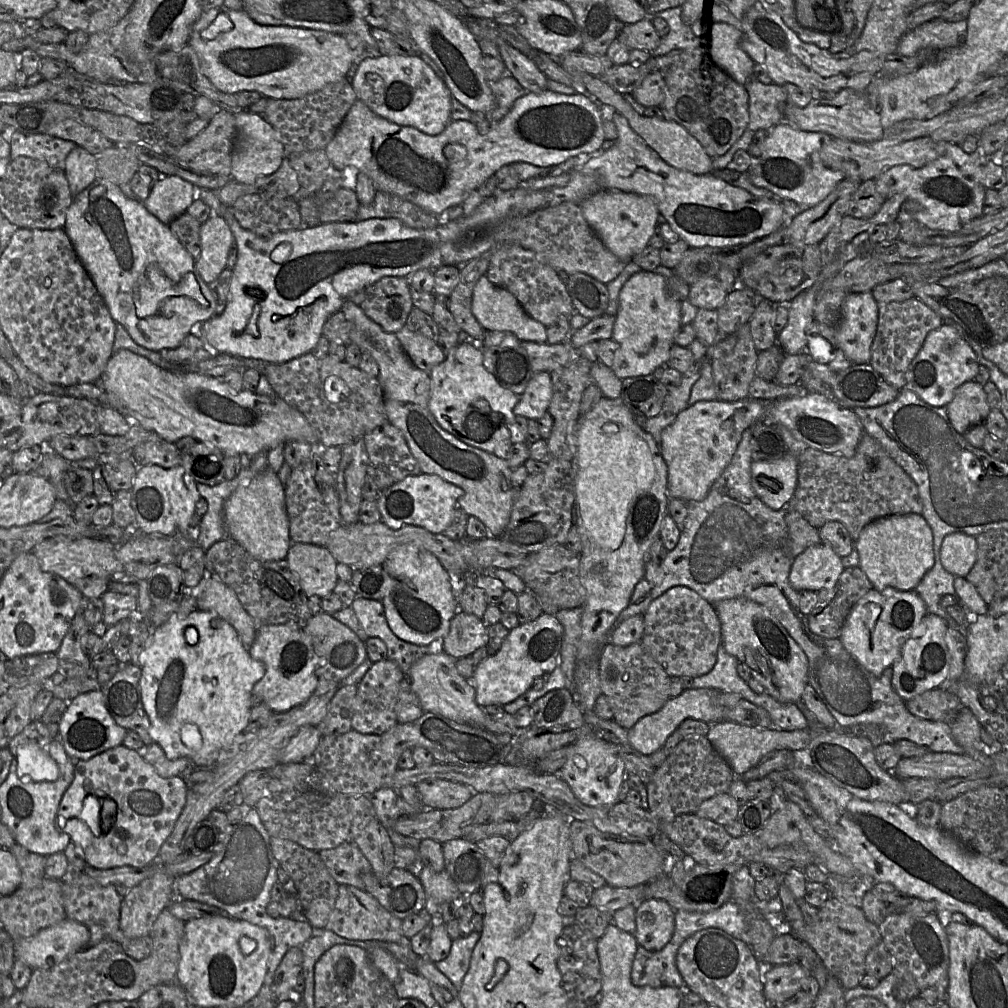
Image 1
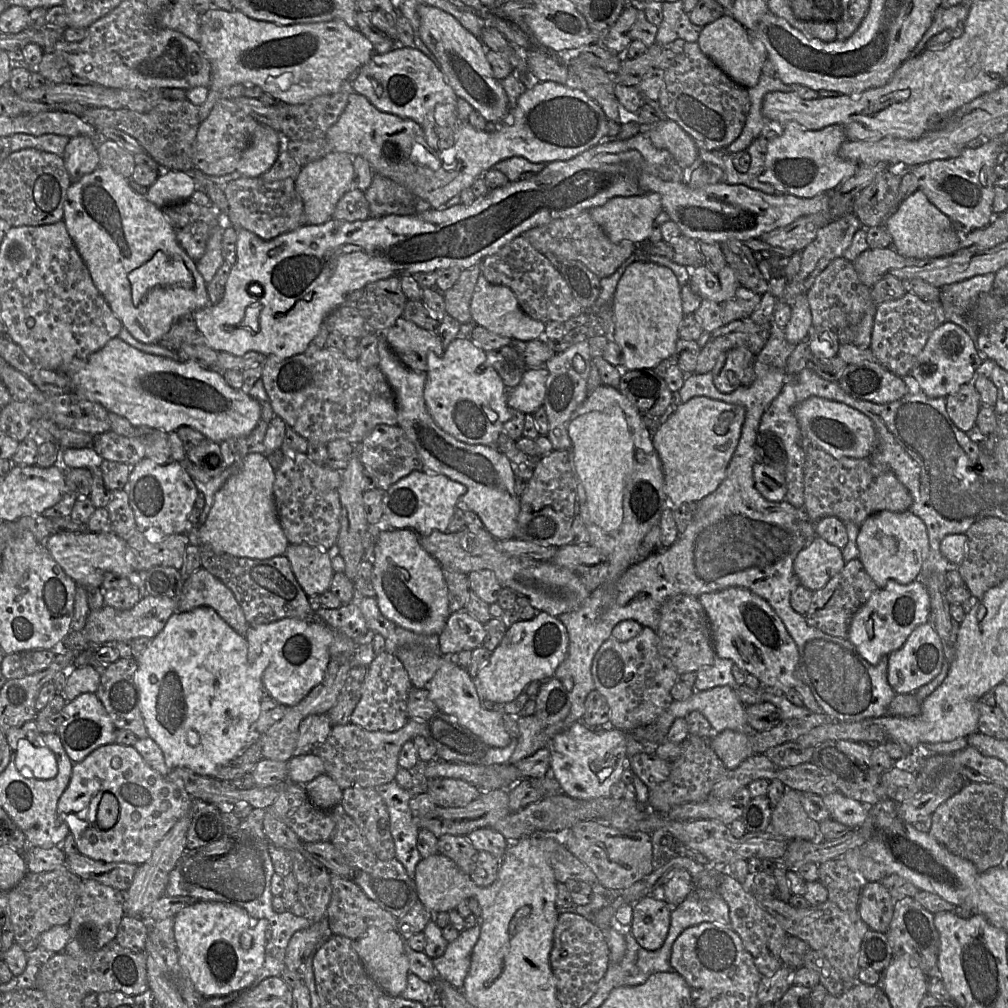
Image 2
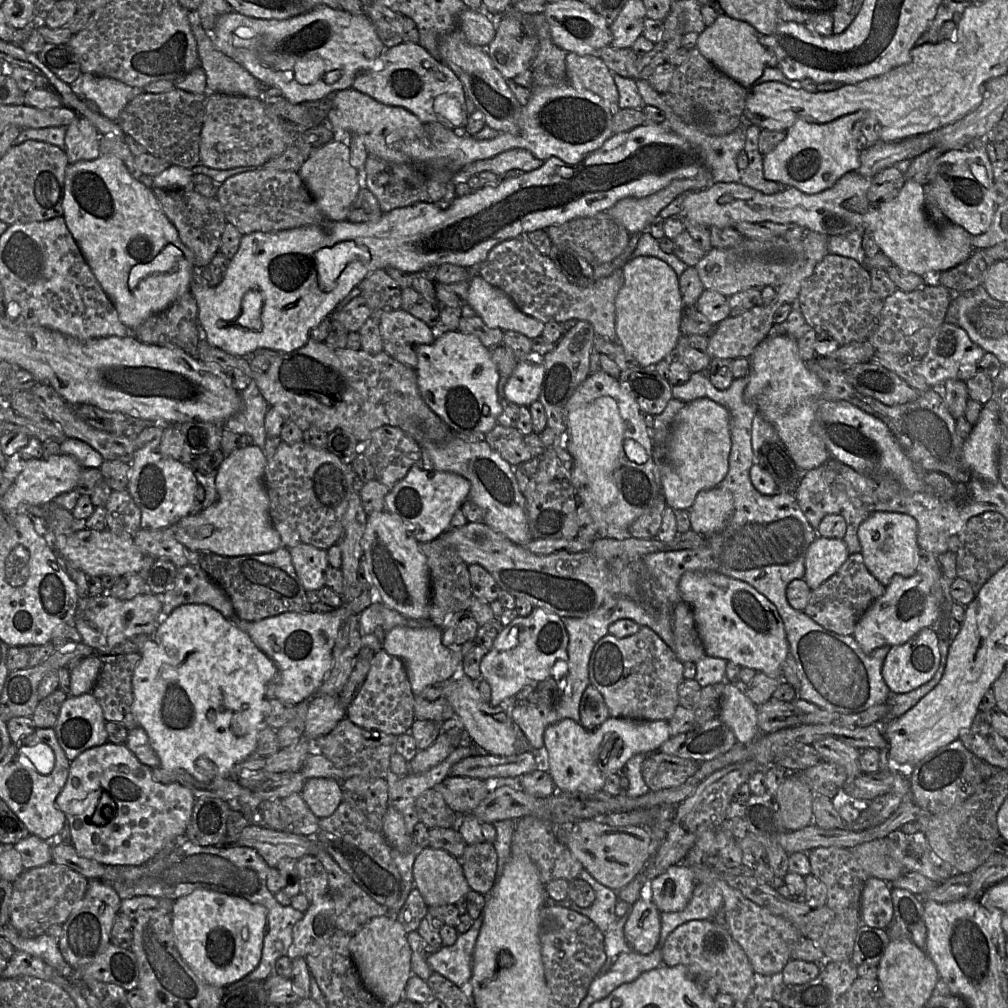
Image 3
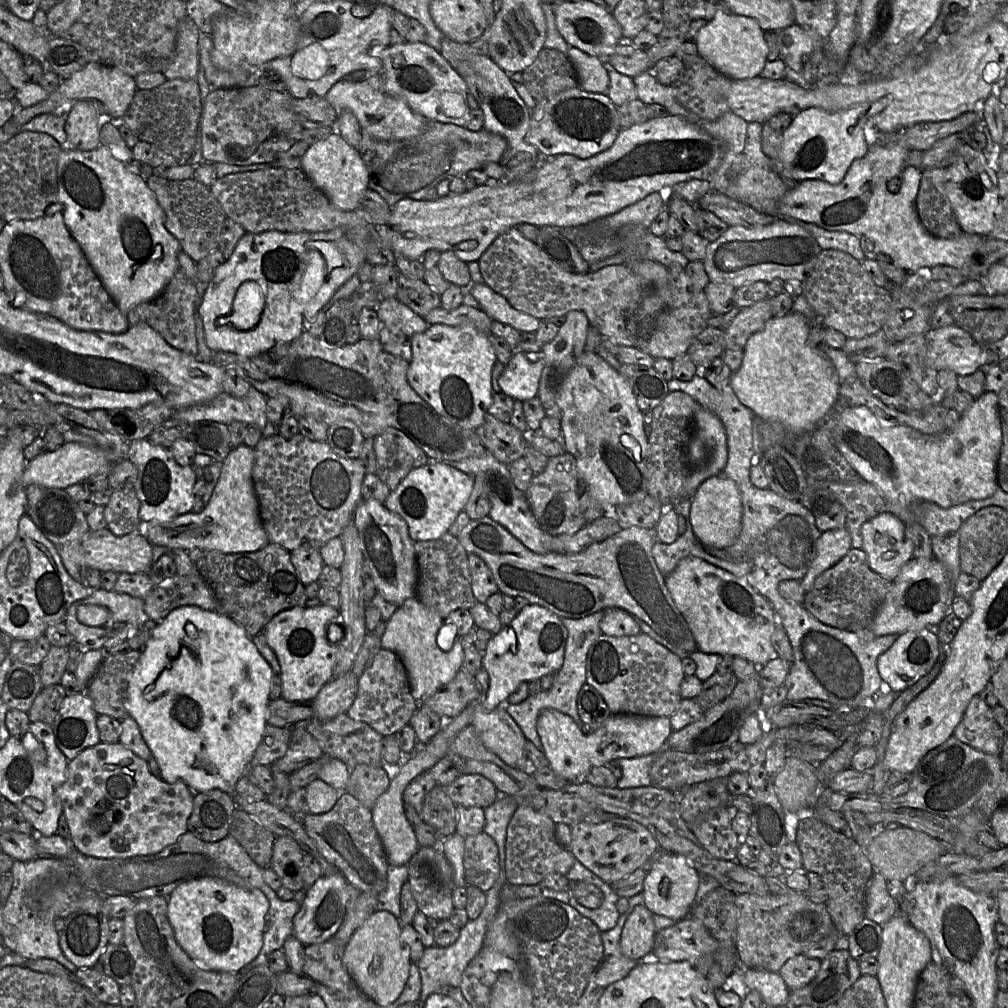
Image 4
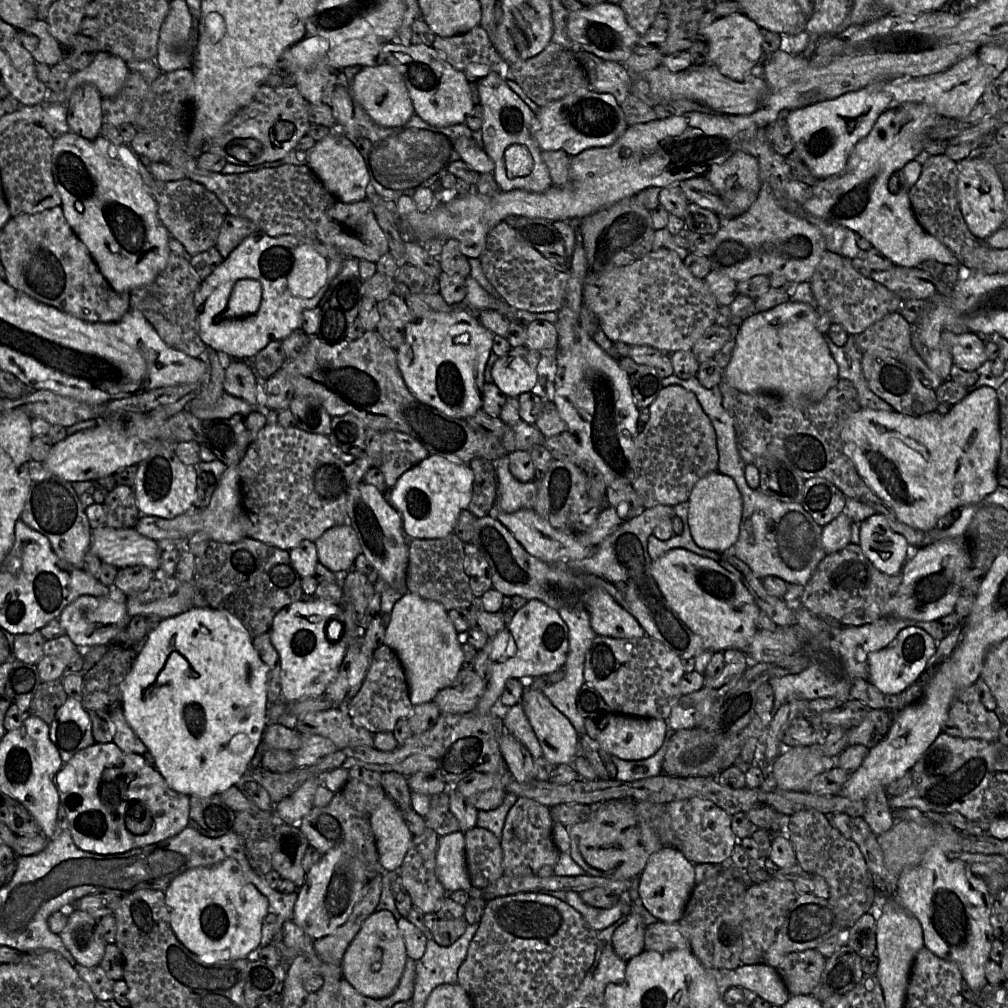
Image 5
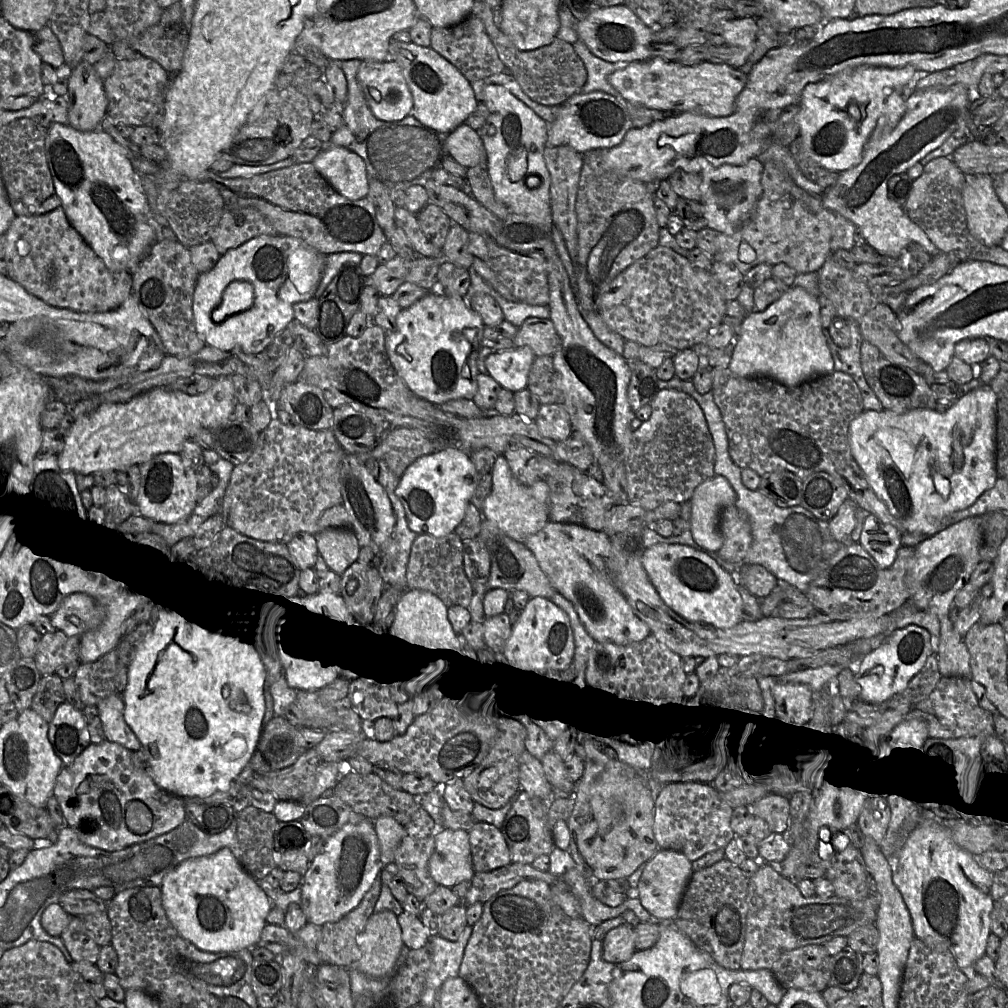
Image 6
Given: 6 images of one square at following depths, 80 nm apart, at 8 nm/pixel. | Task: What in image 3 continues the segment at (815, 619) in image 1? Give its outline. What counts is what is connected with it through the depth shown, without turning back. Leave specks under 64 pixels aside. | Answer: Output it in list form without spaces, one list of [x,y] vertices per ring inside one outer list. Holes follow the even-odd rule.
[[[850,554],[833,576],[812,590],[803,611],[826,630],[843,636],[853,635],[858,620],[885,593],[885,590],[886,587],[866,568],[862,554]]]

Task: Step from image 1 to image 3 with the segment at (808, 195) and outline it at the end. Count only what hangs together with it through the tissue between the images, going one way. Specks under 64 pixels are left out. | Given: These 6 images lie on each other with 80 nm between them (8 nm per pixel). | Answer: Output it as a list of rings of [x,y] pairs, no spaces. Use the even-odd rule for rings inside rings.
[[[860,110],[823,124],[796,120],[788,129],[785,138],[771,152],[764,155],[765,178],[782,186],[797,188],[805,194],[816,194],[831,187],[846,173],[859,169],[860,154],[864,149],[862,126],[867,116],[867,111]]]

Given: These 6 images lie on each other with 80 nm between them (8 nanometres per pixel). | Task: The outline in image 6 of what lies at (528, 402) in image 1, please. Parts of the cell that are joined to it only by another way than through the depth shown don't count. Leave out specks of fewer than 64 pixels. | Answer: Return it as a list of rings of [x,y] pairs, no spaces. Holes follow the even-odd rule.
[[[513,347],[504,351],[493,351],[484,363],[488,374],[502,388],[511,392],[527,389],[528,374],[535,356],[529,347]]]

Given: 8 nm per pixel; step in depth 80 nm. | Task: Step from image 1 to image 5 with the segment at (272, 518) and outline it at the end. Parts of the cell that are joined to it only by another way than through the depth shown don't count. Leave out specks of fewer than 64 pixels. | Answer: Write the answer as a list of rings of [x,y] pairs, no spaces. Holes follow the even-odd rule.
[[[227,466],[211,497],[210,503],[206,508],[193,508],[192,511],[188,511],[173,519],[164,519],[155,516],[141,515],[134,529],[138,531],[141,535],[153,539],[157,542],[163,539],[187,540],[189,537],[193,536],[197,532],[205,532],[213,541],[223,543],[235,543],[249,537],[249,535],[251,534],[251,521],[242,507],[238,466]]]

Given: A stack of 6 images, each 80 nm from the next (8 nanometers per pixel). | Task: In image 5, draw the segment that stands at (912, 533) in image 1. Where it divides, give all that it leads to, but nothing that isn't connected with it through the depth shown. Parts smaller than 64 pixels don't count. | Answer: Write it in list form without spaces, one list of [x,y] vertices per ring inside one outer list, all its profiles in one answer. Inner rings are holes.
[[[881,514],[862,522],[859,545],[875,568],[887,575],[902,572],[911,554],[905,537],[894,531]]]

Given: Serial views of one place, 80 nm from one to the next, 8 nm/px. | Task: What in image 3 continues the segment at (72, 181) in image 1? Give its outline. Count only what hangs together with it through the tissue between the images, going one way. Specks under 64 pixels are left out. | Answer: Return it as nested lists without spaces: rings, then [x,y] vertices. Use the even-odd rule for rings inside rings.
[[[77,117],[66,127],[65,152],[69,164],[90,161],[100,154],[100,134],[85,117]]]

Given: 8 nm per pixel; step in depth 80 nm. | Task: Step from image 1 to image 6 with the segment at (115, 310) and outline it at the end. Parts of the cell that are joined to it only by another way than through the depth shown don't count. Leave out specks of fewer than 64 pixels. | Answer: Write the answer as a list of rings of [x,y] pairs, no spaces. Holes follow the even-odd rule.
[[[54,123],[47,130],[45,150],[55,191],[70,224],[107,268],[133,273],[158,240],[151,225],[151,210],[140,186],[140,174],[125,156],[125,149],[100,129],[82,132],[68,124]]]

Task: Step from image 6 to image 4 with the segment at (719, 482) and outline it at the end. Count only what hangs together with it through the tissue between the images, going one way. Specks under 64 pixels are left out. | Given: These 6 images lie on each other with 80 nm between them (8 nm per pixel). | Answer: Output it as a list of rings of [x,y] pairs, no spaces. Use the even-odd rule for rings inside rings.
[[[722,474],[706,479],[691,499],[690,522],[701,544],[718,549],[730,547],[742,529],[742,501],[736,483]]]

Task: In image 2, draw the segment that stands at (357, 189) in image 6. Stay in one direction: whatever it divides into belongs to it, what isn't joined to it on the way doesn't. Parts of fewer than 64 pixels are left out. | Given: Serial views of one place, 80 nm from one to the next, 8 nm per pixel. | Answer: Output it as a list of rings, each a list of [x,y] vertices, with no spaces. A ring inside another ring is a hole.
[[[332,151],[325,157],[302,167],[295,179],[296,191],[300,195],[306,224],[318,225],[330,220],[338,201],[354,187],[354,163],[352,156]]]

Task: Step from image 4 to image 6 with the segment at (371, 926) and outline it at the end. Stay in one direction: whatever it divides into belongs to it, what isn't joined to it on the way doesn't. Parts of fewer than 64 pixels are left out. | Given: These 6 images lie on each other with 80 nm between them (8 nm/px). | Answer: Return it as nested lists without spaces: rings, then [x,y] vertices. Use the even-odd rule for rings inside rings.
[[[389,911],[372,914],[356,939],[359,958],[354,967],[366,976],[392,976],[403,947],[397,916]]]

